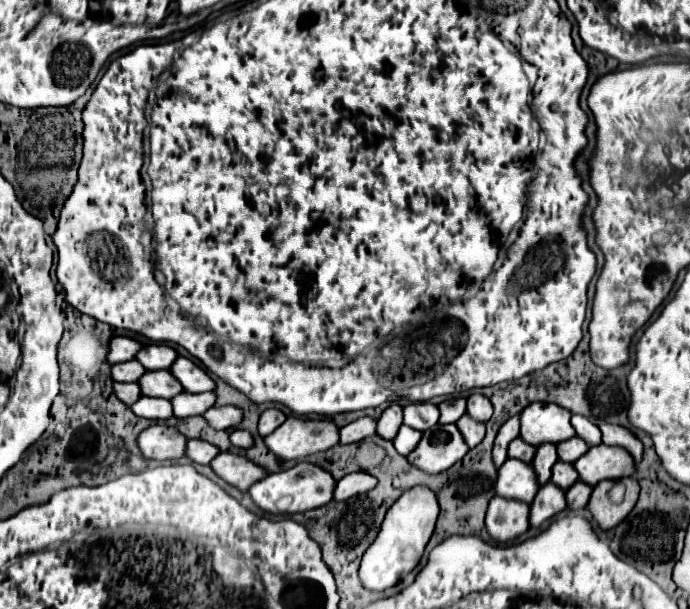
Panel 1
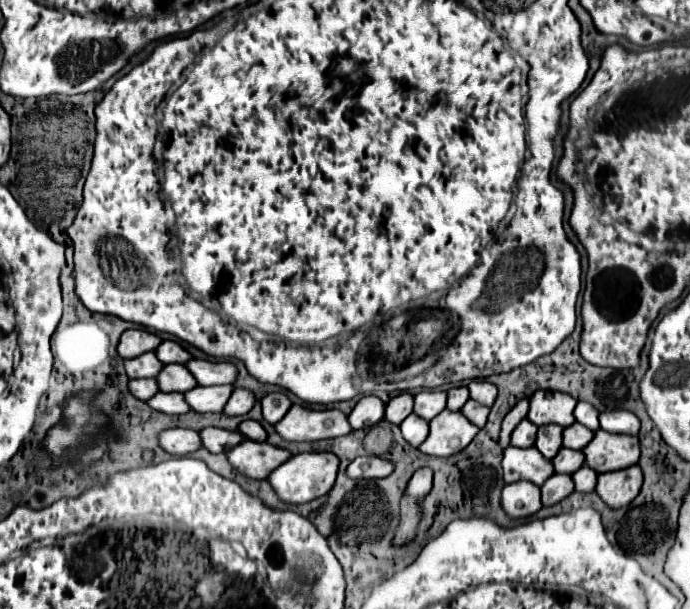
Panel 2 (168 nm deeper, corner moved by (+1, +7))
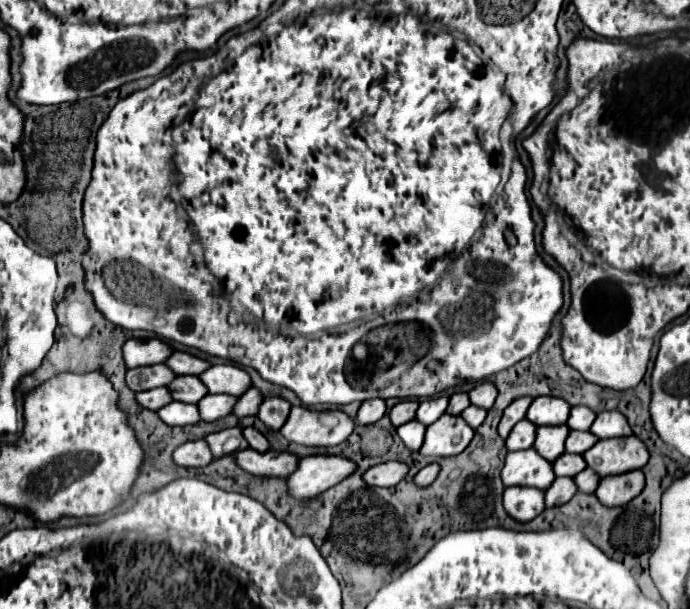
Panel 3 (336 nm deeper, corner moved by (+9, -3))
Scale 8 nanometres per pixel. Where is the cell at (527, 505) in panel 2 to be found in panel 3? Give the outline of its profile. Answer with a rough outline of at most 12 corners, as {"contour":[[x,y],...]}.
{"contour":[[507,488],[505,512],[529,522],[543,510],[543,490]]}

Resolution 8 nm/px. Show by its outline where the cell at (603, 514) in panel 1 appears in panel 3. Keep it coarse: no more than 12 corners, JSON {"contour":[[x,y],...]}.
{"contour":[[641,470],[601,478],[603,506],[625,506],[645,486]]}

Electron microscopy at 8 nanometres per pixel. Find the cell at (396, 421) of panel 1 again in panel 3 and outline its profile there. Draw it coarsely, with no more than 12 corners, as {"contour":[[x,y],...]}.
{"contour":[[403,400],[389,410],[391,424],[413,420],[419,402]]}

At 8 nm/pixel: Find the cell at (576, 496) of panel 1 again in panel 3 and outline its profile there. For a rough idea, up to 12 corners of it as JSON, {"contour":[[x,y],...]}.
{"contour":[[589,468],[579,472],[575,478],[577,490],[593,494],[599,476]]}

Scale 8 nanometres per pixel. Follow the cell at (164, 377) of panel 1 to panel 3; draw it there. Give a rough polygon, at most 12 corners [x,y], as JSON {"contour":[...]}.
{"contour":[[197,376],[167,384],[173,400],[197,404],[207,394]]}

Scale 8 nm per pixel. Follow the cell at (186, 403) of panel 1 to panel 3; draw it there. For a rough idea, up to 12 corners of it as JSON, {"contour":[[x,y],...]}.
{"contour":[[207,394],[197,402],[205,422],[231,414],[235,396]]}

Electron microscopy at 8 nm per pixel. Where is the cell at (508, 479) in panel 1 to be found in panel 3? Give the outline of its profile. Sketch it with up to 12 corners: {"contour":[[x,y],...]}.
{"contour":[[533,448],[507,454],[505,486],[547,490],[555,480],[551,464]]}

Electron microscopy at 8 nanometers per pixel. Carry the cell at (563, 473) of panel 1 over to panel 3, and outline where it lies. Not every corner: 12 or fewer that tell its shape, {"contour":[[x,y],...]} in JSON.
{"contour":[[561,454],[553,462],[555,476],[577,476],[585,470],[579,454]]}

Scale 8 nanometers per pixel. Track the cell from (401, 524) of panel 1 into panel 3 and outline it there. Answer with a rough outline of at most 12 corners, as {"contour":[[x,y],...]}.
{"contour":[[429,464],[415,474],[413,482],[425,488],[437,478],[439,466]]}

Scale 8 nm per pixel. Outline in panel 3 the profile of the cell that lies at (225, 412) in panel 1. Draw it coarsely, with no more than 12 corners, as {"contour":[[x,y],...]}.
{"contour":[[257,388],[237,398],[233,416],[255,416],[263,402]]}

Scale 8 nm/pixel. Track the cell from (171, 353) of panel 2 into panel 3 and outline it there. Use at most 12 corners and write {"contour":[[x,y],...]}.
{"contour":[[187,352],[165,360],[175,374],[201,374],[209,364]]}

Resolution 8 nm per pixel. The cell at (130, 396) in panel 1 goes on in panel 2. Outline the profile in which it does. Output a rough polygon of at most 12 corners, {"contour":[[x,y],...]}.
{"contour":[[155,378],[129,380],[135,398],[149,400],[159,392]]}

